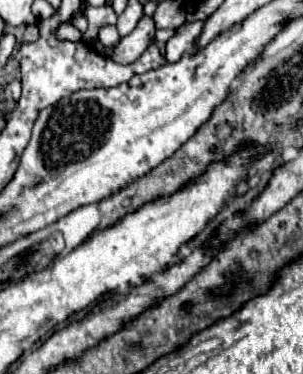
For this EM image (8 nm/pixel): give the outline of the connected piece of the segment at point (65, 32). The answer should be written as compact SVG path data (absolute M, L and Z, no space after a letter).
M71 23L62 24L54 31L55 36L63 41L79 41L81 33Z

